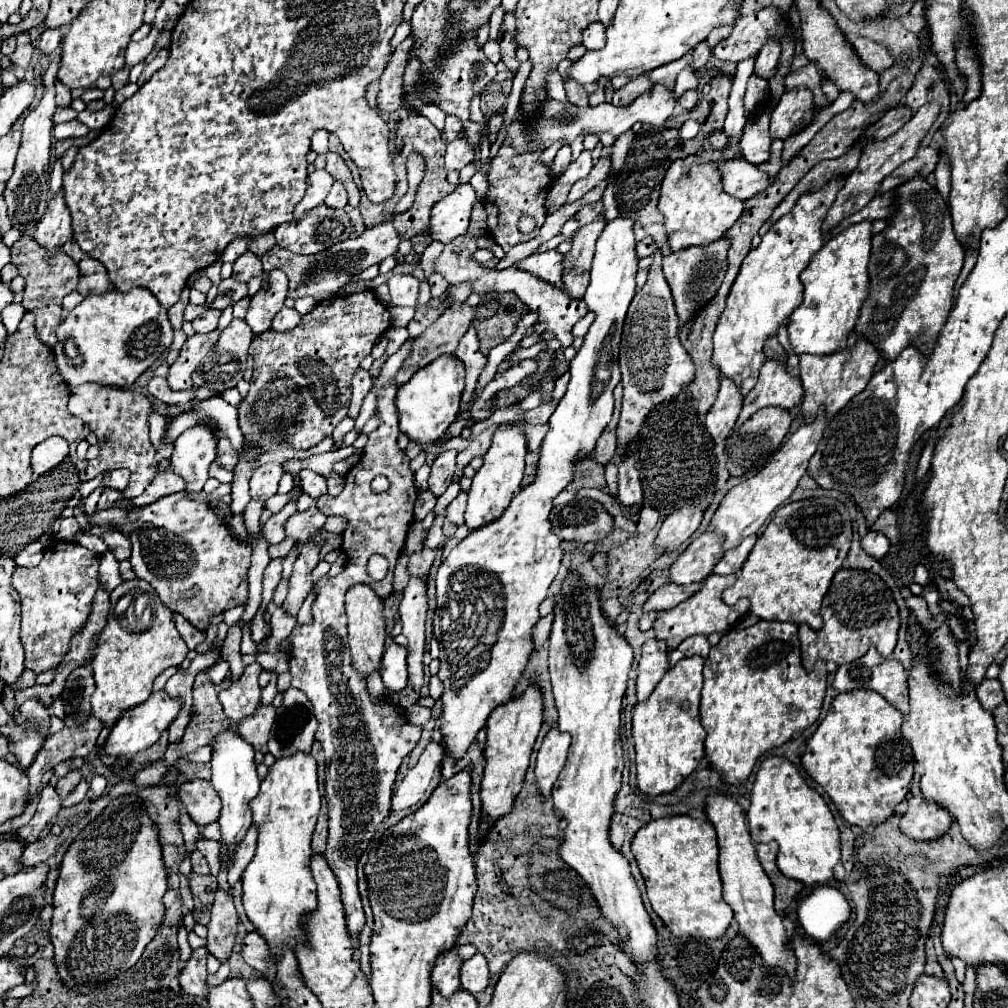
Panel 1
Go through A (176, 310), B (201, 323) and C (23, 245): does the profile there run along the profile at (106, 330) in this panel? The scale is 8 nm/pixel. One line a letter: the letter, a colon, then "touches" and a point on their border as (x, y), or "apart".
A: touches (169, 320)
B: apart
C: touches (55, 331)

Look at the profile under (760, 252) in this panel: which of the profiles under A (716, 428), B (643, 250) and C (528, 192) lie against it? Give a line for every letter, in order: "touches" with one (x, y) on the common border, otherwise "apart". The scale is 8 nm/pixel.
A: touches (735, 384)
B: apart
C: apart

